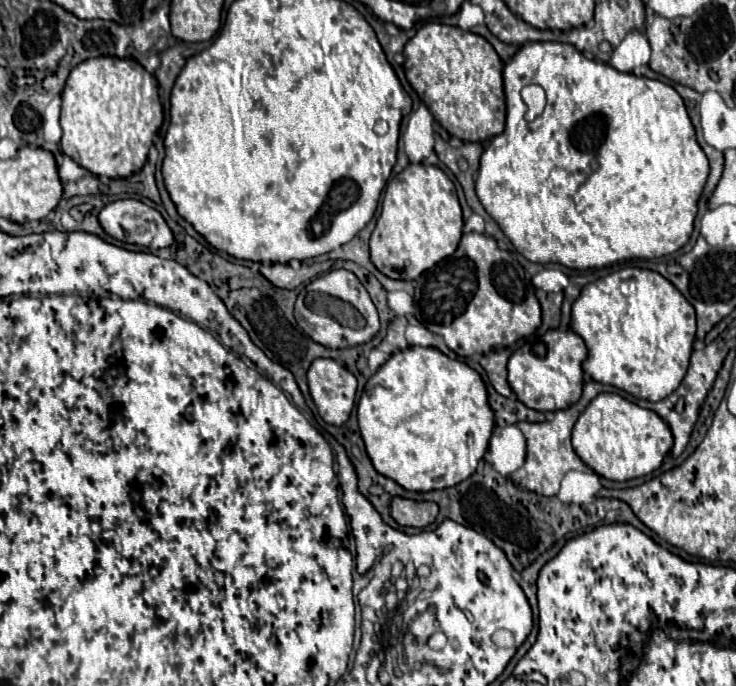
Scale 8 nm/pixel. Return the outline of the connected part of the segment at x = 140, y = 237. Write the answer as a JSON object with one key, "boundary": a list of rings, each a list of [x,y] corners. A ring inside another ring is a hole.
{"boundary":[[[115,200],[103,206],[99,212],[99,224],[109,236],[127,244],[151,250],[173,244],[173,232],[163,216],[139,200]]]}

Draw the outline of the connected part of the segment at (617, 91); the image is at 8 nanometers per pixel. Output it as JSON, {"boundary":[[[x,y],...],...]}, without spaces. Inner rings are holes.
{"boundary":[[[529,42],[521,46],[521,50],[513,56],[513,60],[505,66],[503,70],[503,90],[505,90],[505,104],[507,104],[507,122],[505,130],[491,138],[489,146],[485,148],[481,156],[481,166],[479,166],[479,176],[475,182],[477,196],[481,204],[485,206],[487,214],[499,224],[503,234],[511,240],[515,250],[523,254],[531,262],[547,264],[547,262],[557,262],[567,268],[577,268],[577,270],[589,270],[589,268],[603,268],[619,260],[631,260],[631,258],[661,258],[667,254],[673,254],[681,246],[687,244],[691,232],[693,232],[693,220],[697,214],[697,200],[703,192],[703,186],[709,176],[709,162],[701,146],[697,144],[693,124],[689,120],[689,114],[685,110],[683,98],[669,86],[659,80],[649,80],[645,76],[635,76],[635,74],[623,74],[615,70],[609,64],[601,64],[595,60],[585,58],[581,52],[577,52],[571,44],[565,42]],[[525,84],[539,84],[547,92],[547,106],[543,114],[527,122],[525,116],[525,102],[521,98],[521,88]],[[593,116],[595,116],[595,138],[573,138],[573,136],[593,136],[589,134],[593,128]]]}

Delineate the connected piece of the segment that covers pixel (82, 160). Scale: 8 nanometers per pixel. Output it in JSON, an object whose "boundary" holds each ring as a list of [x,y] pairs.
{"boundary":[[[113,56],[89,58],[77,64],[61,94],[61,150],[95,176],[127,178],[147,160],[153,136],[163,124],[157,80],[137,60]]]}

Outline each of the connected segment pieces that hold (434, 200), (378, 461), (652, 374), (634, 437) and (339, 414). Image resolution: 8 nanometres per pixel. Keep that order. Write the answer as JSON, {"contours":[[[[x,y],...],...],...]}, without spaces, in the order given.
{"contours":[[[[409,164],[385,188],[381,216],[371,234],[371,262],[375,264],[375,268],[379,268],[379,272],[383,272],[389,278],[415,280],[427,268],[433,268],[439,260],[443,260],[443,258],[451,256],[451,252],[455,252],[455,248],[461,240],[461,228],[463,228],[461,204],[459,204],[455,186],[447,178],[447,174],[437,166]]],[[[423,346],[395,352],[369,378],[357,406],[357,420],[375,470],[411,492],[441,490],[469,478],[487,452],[491,430],[495,426],[481,376],[465,362],[451,360],[437,348]]],[[[621,268],[581,288],[571,308],[571,328],[585,340],[587,360],[583,370],[601,384],[611,384],[639,400],[659,402],[681,384],[695,340],[695,310],[683,294],[661,274],[645,268]]],[[[599,394],[589,402],[575,422],[571,444],[577,456],[595,474],[607,480],[623,482],[657,470],[673,446],[673,436],[667,424],[655,416],[655,412],[639,408],[619,394]]],[[[317,358],[307,372],[307,380],[319,416],[335,426],[345,424],[355,406],[357,378],[335,360]]]]}

